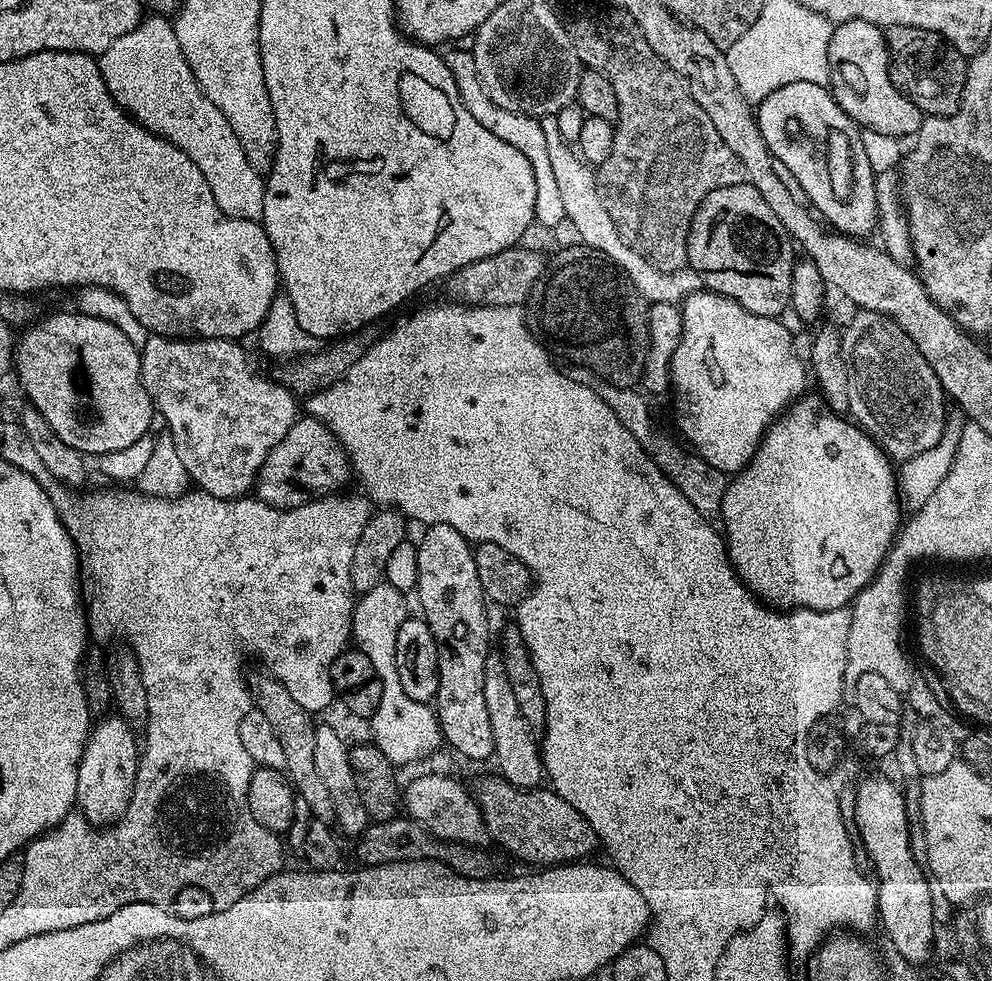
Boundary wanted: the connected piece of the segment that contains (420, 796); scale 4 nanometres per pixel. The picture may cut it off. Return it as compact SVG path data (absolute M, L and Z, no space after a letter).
M428 772L425 776L414 777L408 785L406 783L403 785L402 808L411 819L417 820L429 834L438 840L459 842L469 846L484 846L484 843L489 843L488 827L484 824L484 815L480 813L480 806L476 802L475 795L469 789L467 792L452 776L439 776L436 772Z

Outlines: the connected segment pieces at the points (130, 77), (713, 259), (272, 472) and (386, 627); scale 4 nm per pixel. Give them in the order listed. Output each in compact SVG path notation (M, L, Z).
M155 14L141 19L140 25L134 31L122 34L122 38L115 40L105 52L99 53L98 63L106 82L106 90L110 90L114 102L118 102L118 106L143 128L148 128L155 136L178 145L195 162L210 186L210 194L214 194L214 202L218 202L218 206L227 216L255 221L263 217L265 177L256 172L254 166L250 166L242 150L242 142L238 142L234 130L230 130L230 122L226 122L222 110L218 110L218 106L214 106L214 102L210 102L210 98L206 98L206 94L198 86L182 54L182 46L178 46L176 29L171 19Z
M745 182L734 186L722 186L706 194L706 198L702 198L690 222L687 267L692 268L701 276L707 291L716 292L720 296L738 302L738 306L750 310L750 314L778 318L782 310L790 307L792 302L792 270L794 267L792 248L794 252L792 237L788 235L782 222L778 222L774 210L766 206L762 194L758 194L758 190L754 190L752 184Z
M304 414L292 425L286 438L270 450L266 462L256 473L255 495L272 508L297 508L321 496L336 494L350 480L348 455L338 438L321 420Z
M381 582L364 592L355 601L352 609L352 638L355 651L366 654L370 658L370 666L374 666L376 675L380 677L380 701L372 712L372 736L376 747L386 754L386 758L394 766L412 764L423 756L428 756L436 747L441 747L440 727L436 722L435 711L431 707L421 706L414 702L396 683L396 663L394 662L394 638L398 634L398 626L405 620L400 616L400 602L396 595L401 591L387 582Z

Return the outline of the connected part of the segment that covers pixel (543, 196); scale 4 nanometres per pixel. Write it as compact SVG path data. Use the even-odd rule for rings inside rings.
M449 47L443 53L446 66L450 70L450 78L454 78L454 86L458 86L458 98L462 98L462 106L470 113L470 118L490 130L494 138L502 138L506 146L512 146L529 163L529 168L534 176L534 212L533 217L537 225L541 224L544 230L551 230L558 226L558 222L565 220L561 195L558 185L554 180L552 166L546 150L546 141L540 126L539 119L531 116L515 116L510 110L502 110L502 106L494 106L490 102L490 94L482 90L482 82L478 78L478 66L474 66L474 58L471 52Z

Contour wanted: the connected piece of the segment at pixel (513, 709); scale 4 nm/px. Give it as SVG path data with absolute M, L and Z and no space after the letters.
M489 651L484 667L484 681L482 682L482 695L486 698L486 710L490 713L490 731L494 734L494 764L497 764L499 775L508 780L515 788L535 788L545 779L544 762L540 759L540 744L532 737L533 725L522 715L518 701L514 698L514 690L506 678L506 666L502 666L499 651Z

